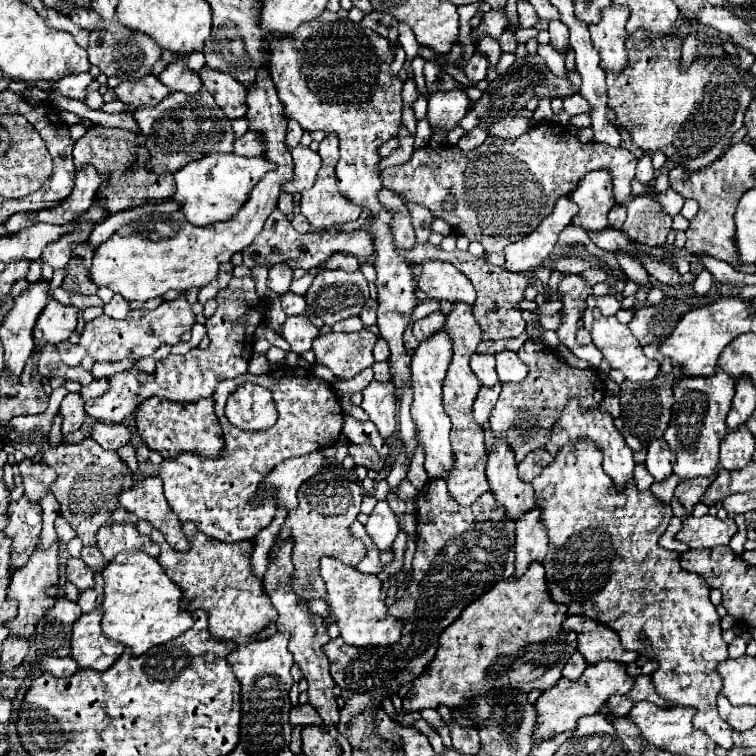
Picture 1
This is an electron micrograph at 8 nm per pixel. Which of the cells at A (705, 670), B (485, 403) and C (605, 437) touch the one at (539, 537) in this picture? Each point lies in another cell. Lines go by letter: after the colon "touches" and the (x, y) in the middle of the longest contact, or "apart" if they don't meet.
A: touches (544, 530)
B: apart
C: apart

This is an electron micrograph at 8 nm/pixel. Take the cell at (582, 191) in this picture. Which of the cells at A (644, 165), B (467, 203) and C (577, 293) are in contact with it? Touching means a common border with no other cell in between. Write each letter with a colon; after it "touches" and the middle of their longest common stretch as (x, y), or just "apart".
A: apart
B: touches (603, 171)
C: apart

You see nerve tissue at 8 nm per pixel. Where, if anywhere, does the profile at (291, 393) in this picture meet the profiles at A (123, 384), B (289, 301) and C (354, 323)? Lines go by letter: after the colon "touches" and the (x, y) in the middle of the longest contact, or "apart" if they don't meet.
A: touches (227, 379)
B: apart
C: apart

